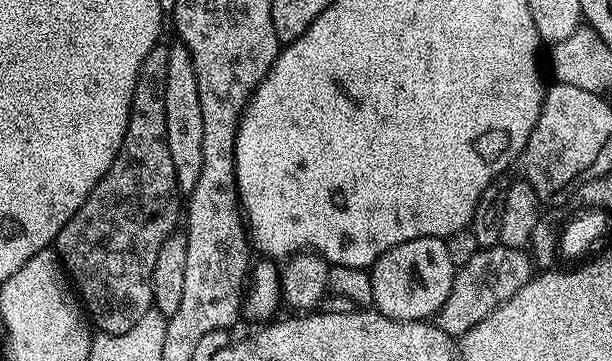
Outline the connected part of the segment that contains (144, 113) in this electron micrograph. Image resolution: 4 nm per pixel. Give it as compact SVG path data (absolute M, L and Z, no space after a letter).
M163 44L155 45L149 56L145 56L145 64L141 64L141 72L137 76L137 88L133 88L133 104L121 148L105 176L101 176L97 188L89 192L85 204L77 208L53 243L94 329L105 334L129 331L145 316L147 310L152 309L153 264L157 264L157 252L161 252L161 244L165 244L170 234L176 233L178 226L175 225L181 222L181 193L175 182L173 161L166 144L165 78L168 75L168 63L169 50Z

